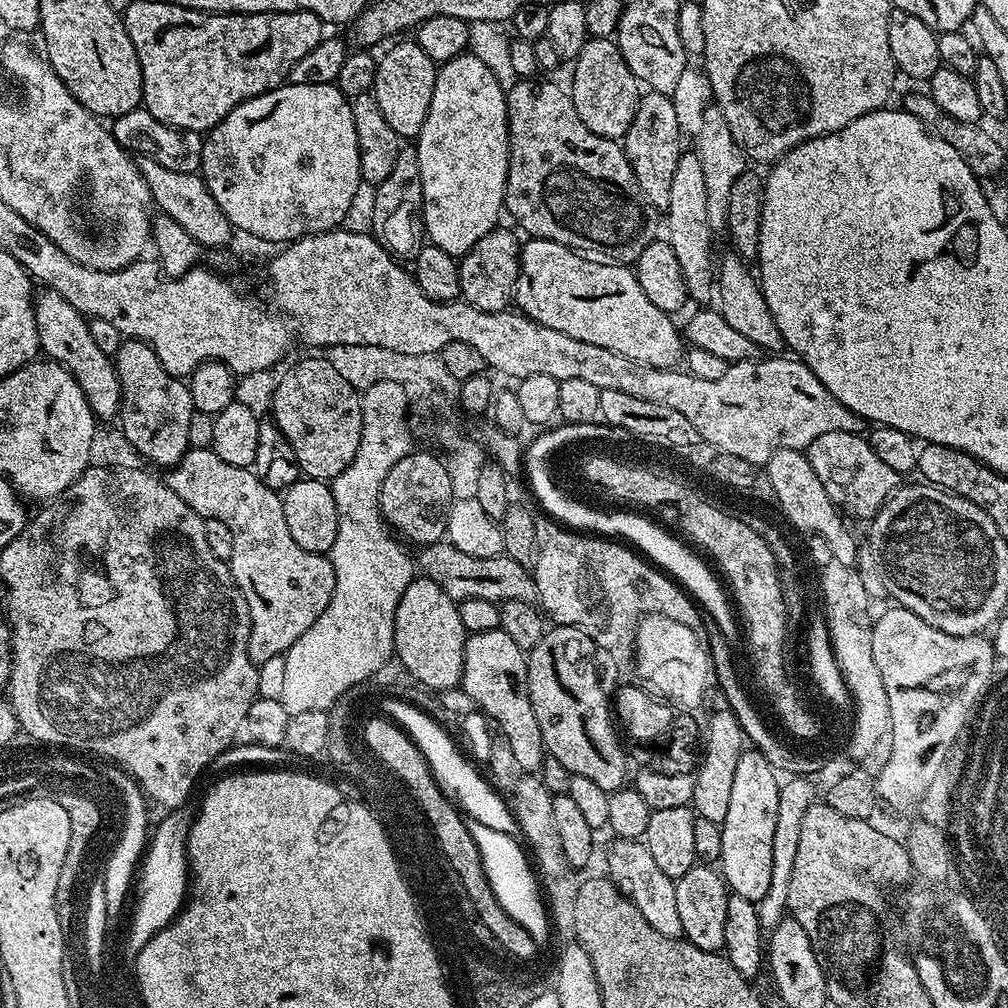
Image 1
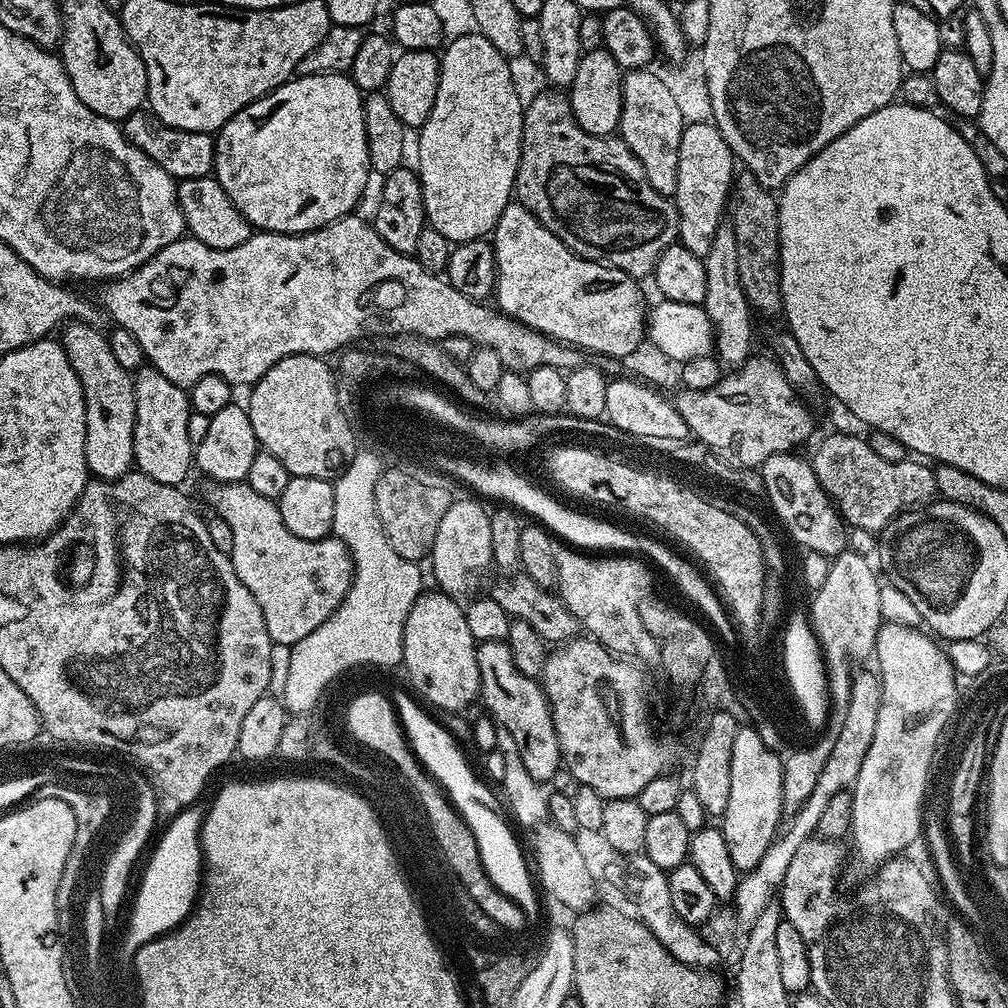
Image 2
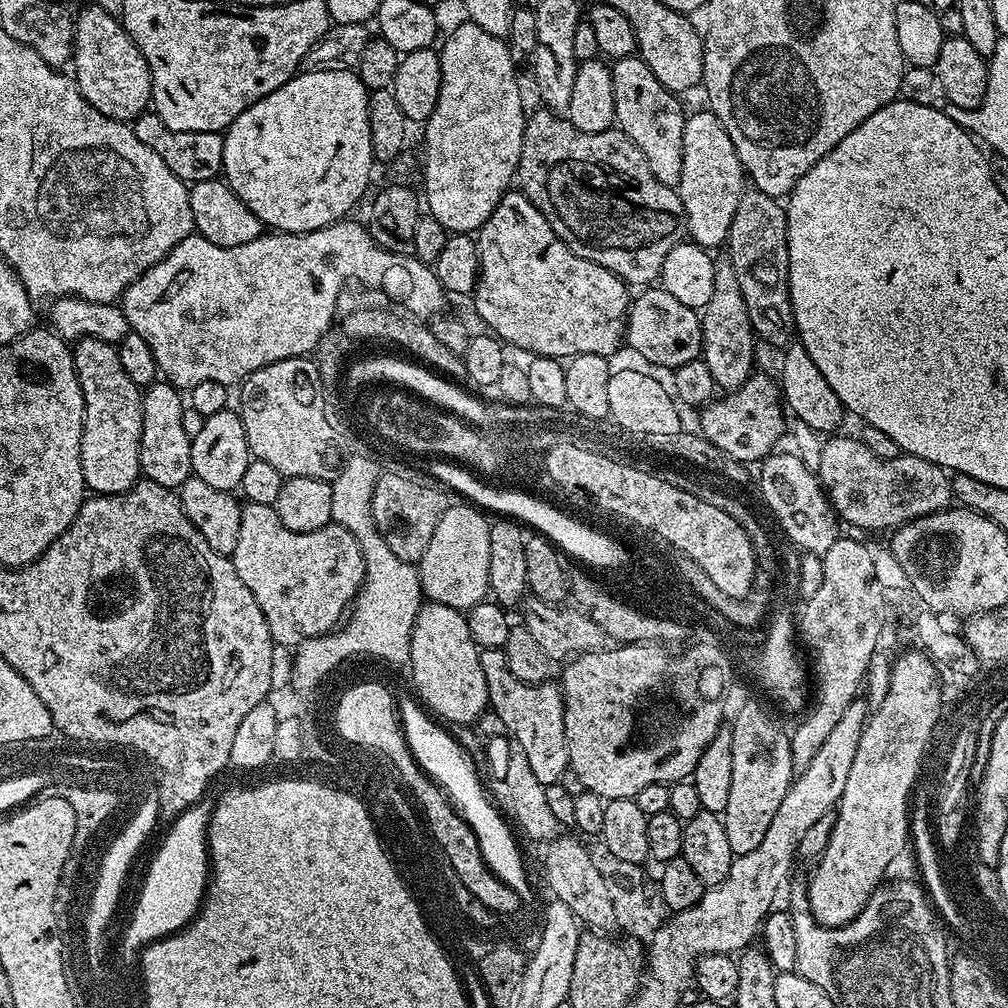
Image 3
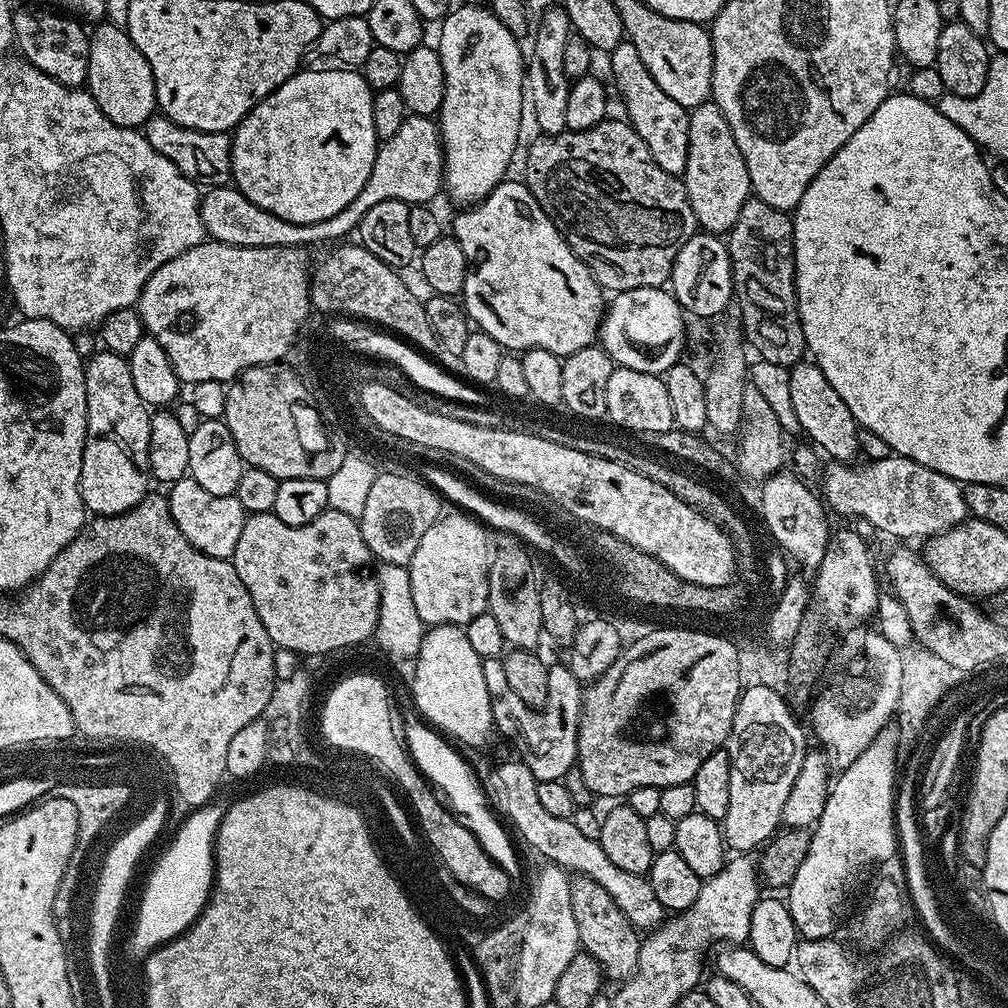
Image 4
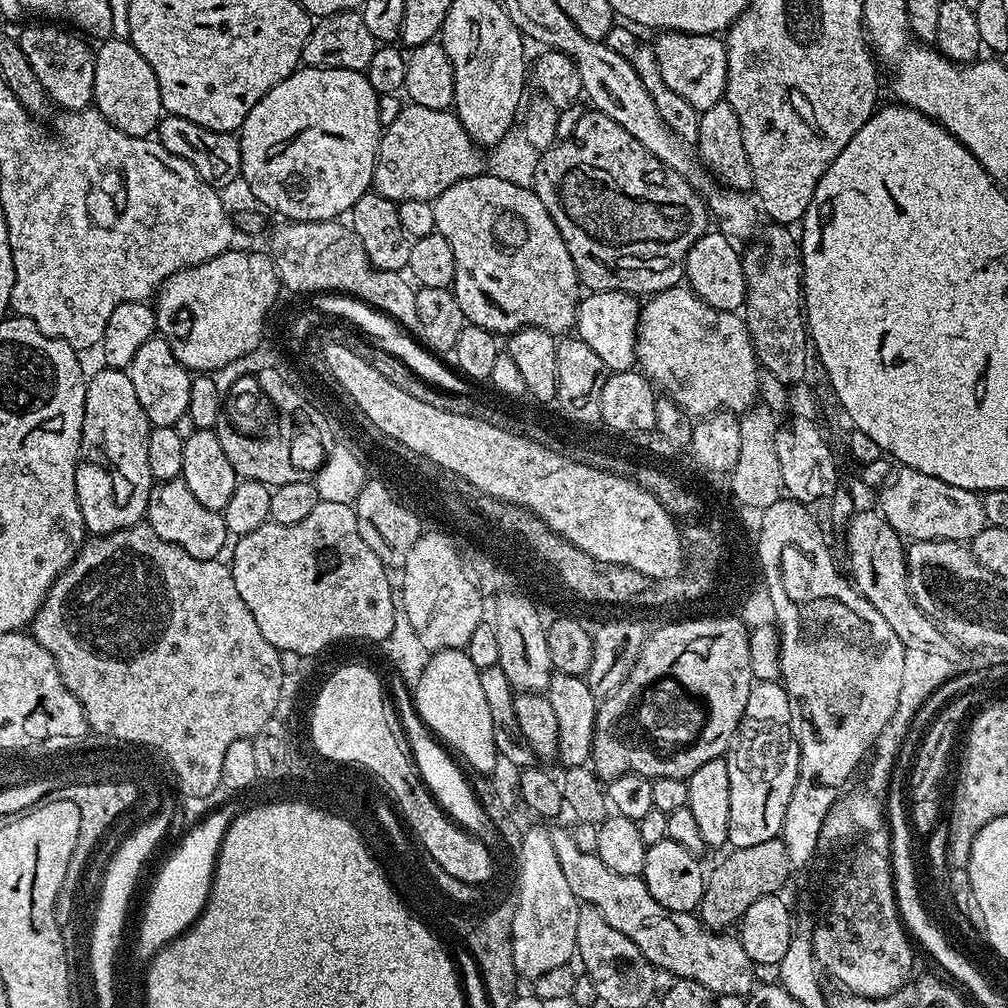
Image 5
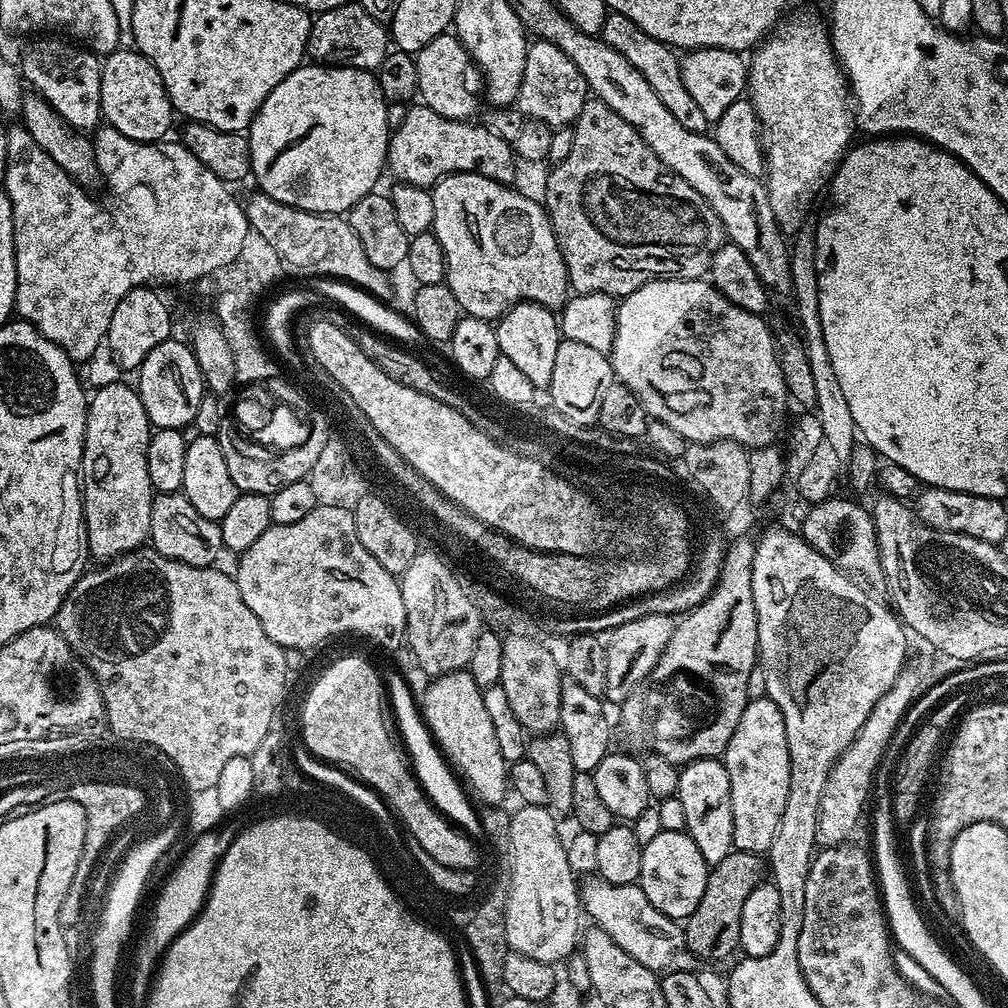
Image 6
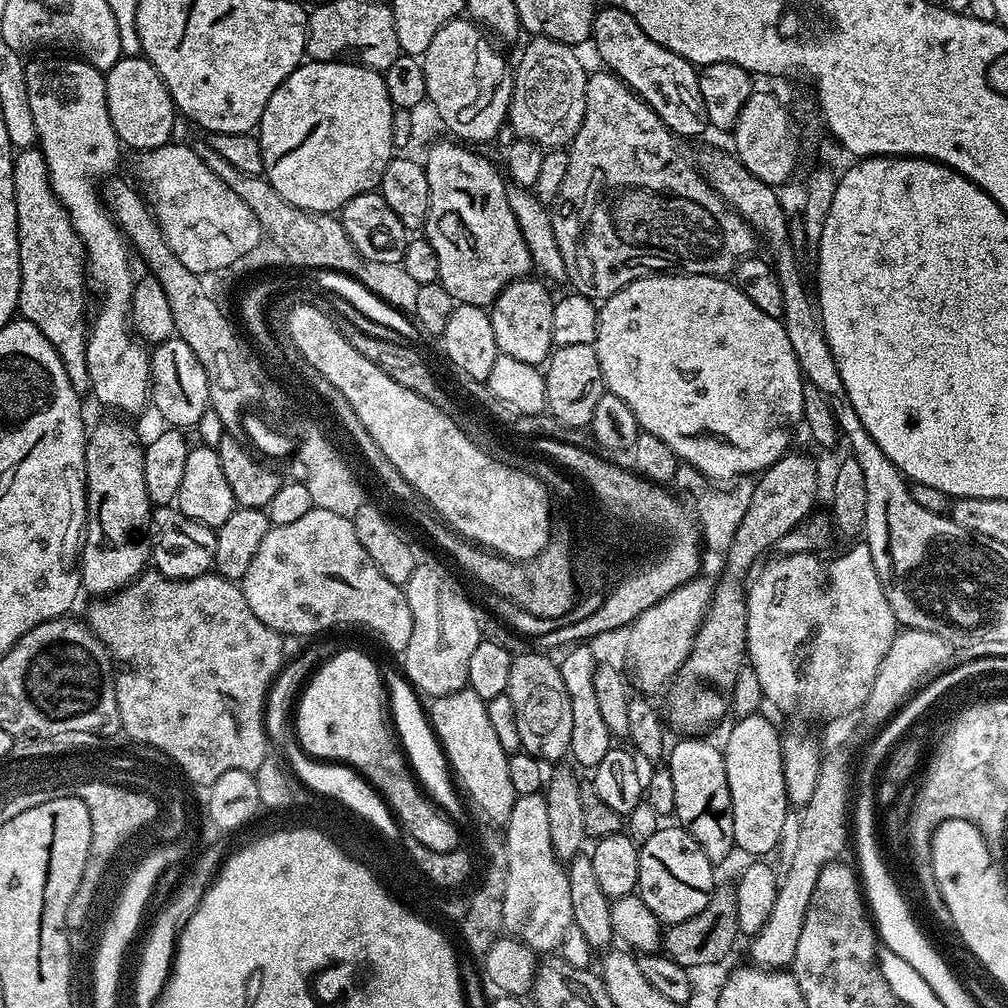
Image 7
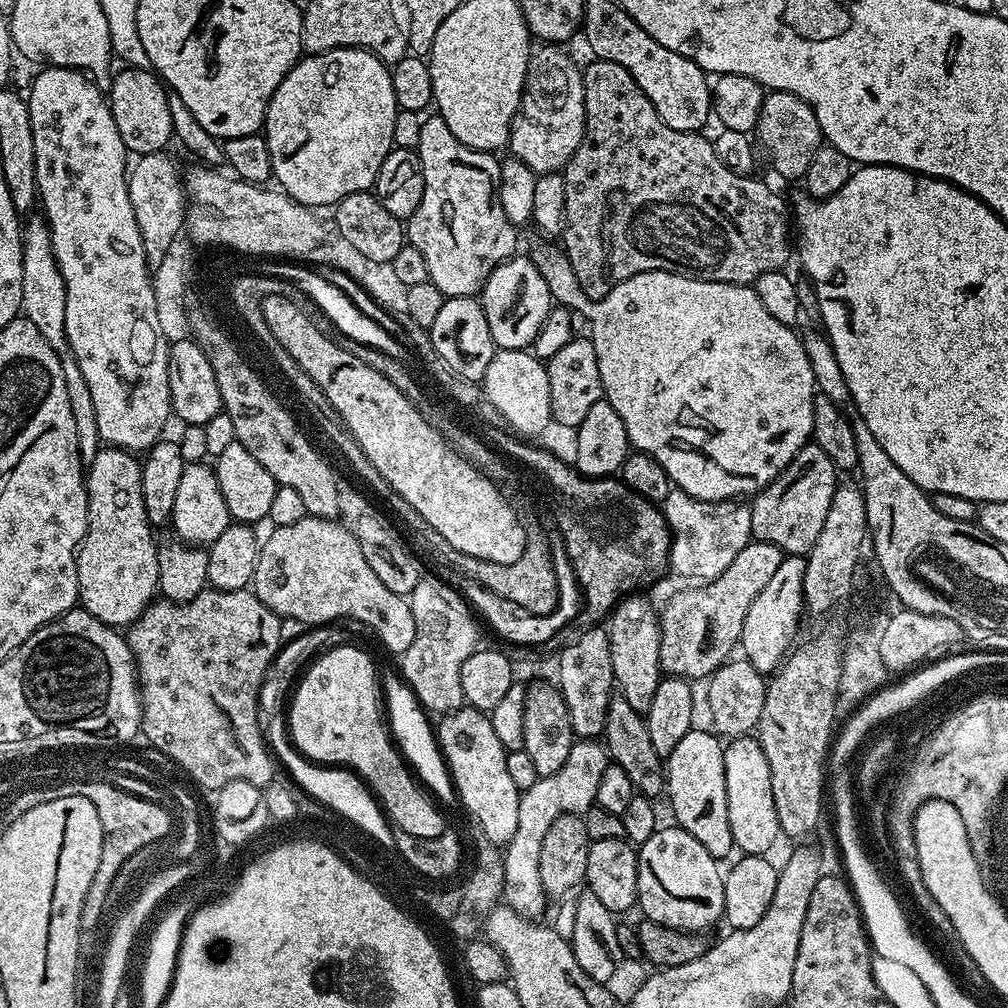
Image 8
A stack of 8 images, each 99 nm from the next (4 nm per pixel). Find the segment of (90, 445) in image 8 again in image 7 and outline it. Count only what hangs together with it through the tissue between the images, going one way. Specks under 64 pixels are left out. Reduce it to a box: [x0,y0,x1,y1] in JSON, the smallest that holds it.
[12,146,92,393]

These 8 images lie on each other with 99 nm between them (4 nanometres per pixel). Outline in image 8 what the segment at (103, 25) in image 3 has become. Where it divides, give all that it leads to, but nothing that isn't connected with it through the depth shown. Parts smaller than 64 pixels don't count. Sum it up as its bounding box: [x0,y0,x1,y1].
[106,66,173,157]

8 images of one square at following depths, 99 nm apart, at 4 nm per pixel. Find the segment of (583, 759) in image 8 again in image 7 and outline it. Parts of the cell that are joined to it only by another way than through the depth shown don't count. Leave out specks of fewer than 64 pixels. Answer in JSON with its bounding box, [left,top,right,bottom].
[502,792,574,954]

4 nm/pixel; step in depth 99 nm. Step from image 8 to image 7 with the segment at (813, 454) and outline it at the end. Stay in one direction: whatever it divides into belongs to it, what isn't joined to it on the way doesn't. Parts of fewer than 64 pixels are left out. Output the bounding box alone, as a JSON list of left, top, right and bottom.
[666,454,820,734]

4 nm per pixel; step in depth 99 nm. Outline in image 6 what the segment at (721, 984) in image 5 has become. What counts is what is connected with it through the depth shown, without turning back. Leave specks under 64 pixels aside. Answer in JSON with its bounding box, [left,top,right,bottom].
[579,878,697,972]

